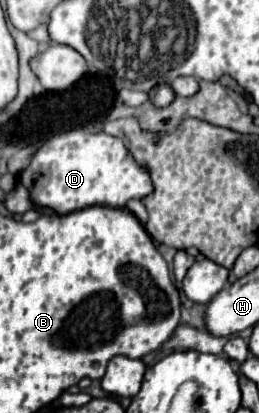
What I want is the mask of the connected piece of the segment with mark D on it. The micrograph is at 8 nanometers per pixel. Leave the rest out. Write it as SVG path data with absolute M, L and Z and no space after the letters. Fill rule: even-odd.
M84 129L66 131L48 139L32 157L30 167L18 173L18 181L28 187L36 205L50 207L60 215L90 205L124 207L128 199L142 199L152 191L148 169L132 161L132 155L118 137Z

